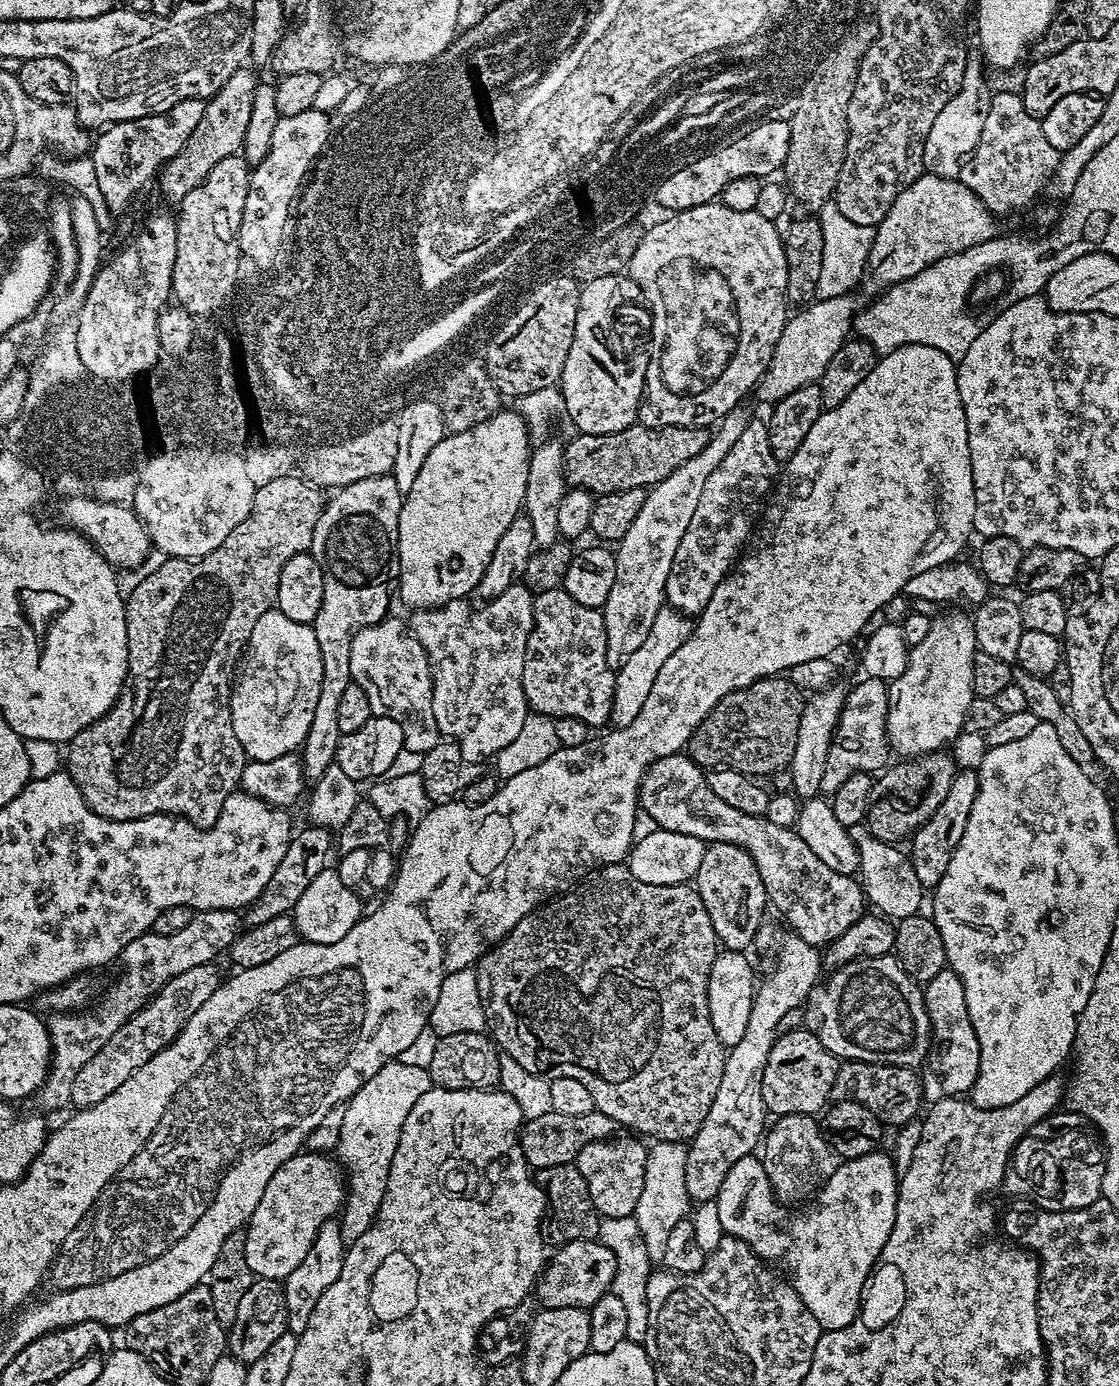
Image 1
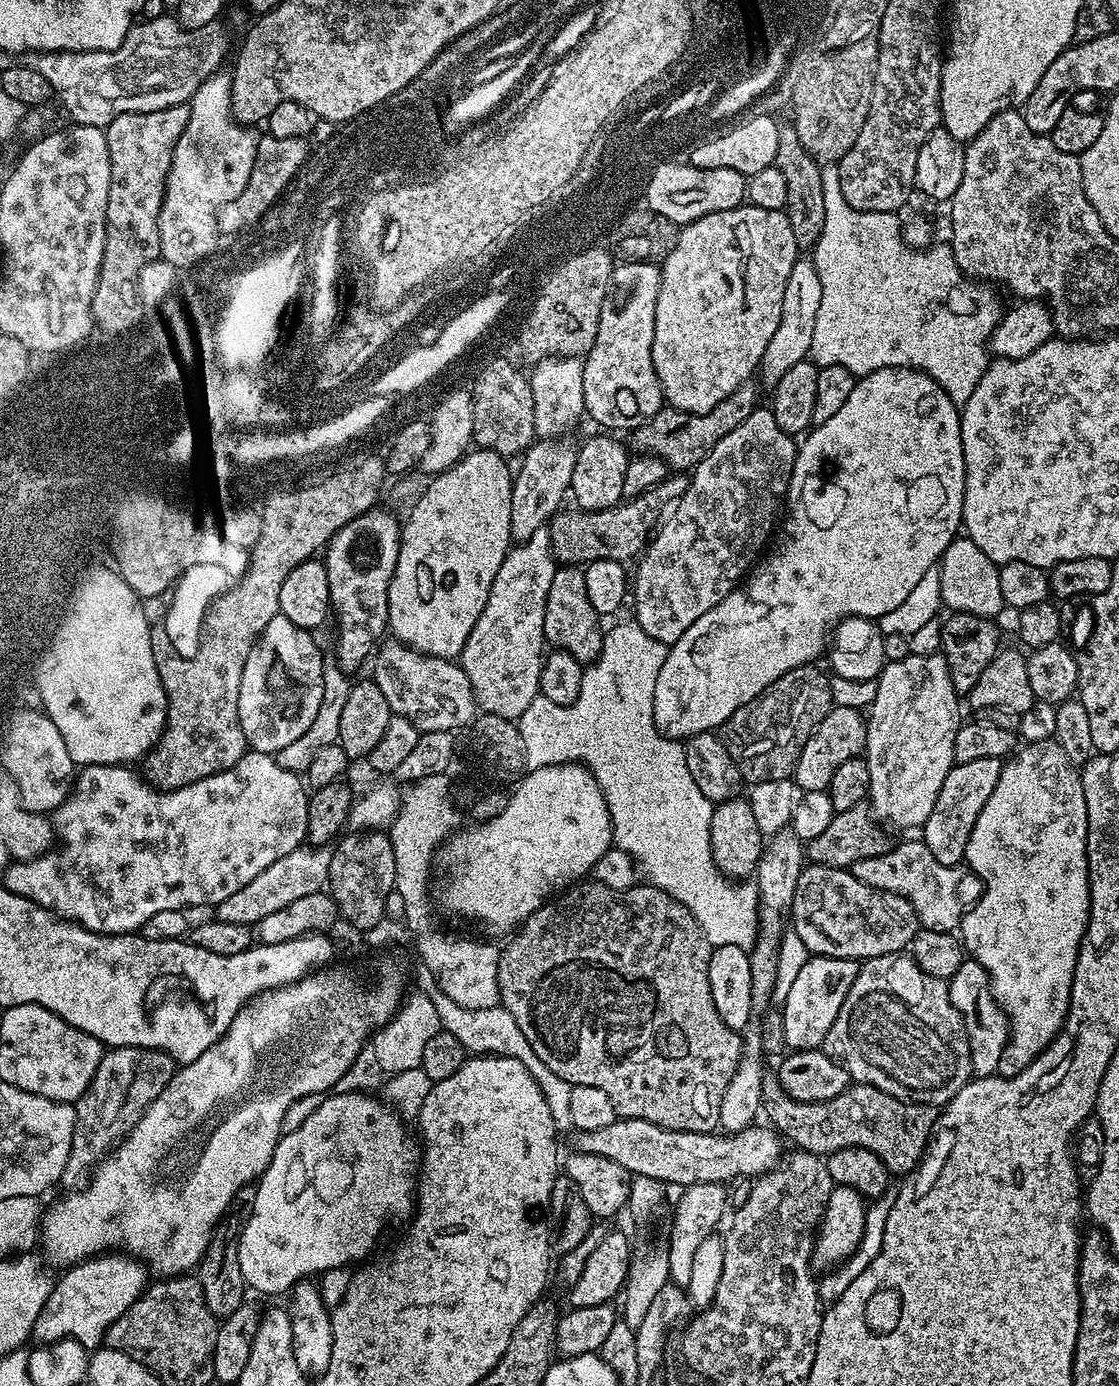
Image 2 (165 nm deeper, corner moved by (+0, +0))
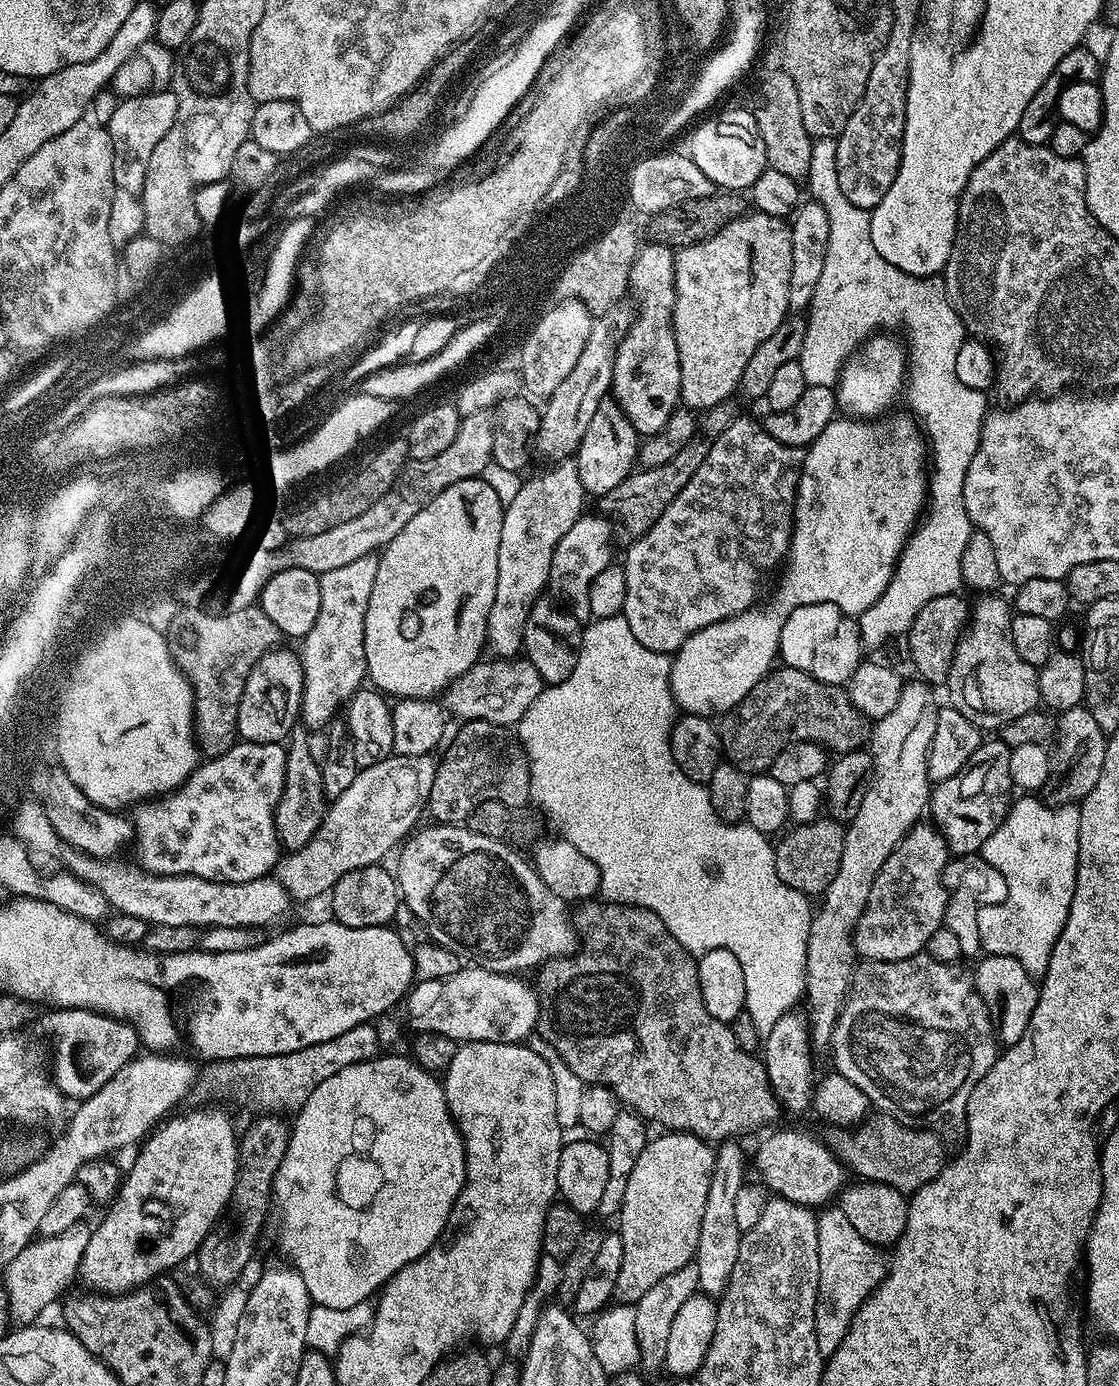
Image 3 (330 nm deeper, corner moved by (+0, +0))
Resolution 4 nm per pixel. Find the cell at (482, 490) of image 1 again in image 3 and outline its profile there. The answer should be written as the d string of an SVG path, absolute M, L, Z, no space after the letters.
M475 478L454 482L453 485L446 486L424 508L418 509L406 526L403 526L402 530L399 531L398 536L379 553L377 577L374 578L374 586L370 592L365 616L365 666L367 679L381 693L387 694L389 697L406 699L435 697L437 694L443 693L453 680L466 674L466 670L473 668L481 659L480 651L482 653L485 651L490 606L494 606L494 594L498 586L498 546L502 542L502 518L506 507L505 501L503 499L500 501L495 486L487 484L485 480L484 478Z

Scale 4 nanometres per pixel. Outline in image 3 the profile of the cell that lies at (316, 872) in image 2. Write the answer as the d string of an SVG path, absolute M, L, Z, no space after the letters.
M393 754L374 766L359 769L354 782L340 797L331 801L332 809L325 814L324 820L322 816L315 835L301 848L289 851L277 863L274 876L289 897L293 901L312 900L323 892L324 895L331 893L338 878L350 870L380 864L383 856L417 827L416 819L429 803L437 763L437 757L432 754Z

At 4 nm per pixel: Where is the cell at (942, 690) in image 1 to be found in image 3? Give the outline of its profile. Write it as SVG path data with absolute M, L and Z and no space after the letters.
M919 679L905 683L902 694L898 698L898 706L890 710L881 720L875 721L870 732L870 751L874 762L872 775L872 788L862 802L862 810L847 825L842 846L842 866L838 866L838 874L830 882L830 886L822 893L822 899L815 909L810 934L808 935L808 949L806 950L806 978L804 991L806 993L806 1015L808 1030L813 1045L817 1049L827 1049L832 1042L832 1030L840 1011L844 1008L844 1000L852 988L852 978L858 967L856 946L852 943L852 933L856 931L858 918L863 914L864 907L868 905L870 890L876 875L882 870L886 858L901 843L900 840L911 833L912 828L925 815L930 804L930 781L928 778L928 755L931 743L934 742L934 728L936 726L936 713L938 703L933 685Z

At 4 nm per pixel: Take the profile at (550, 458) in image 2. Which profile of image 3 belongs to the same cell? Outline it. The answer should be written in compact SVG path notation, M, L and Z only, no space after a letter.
M597 323L592 329L590 338L582 350L582 358L578 358L574 370L566 374L562 386L554 390L554 394L542 408L540 429L537 432L535 451L540 452L548 462L559 462L575 457L580 449L580 440L590 427L590 418L594 418L594 410L609 395L612 386L612 371L616 346L622 339L622 328L616 324Z

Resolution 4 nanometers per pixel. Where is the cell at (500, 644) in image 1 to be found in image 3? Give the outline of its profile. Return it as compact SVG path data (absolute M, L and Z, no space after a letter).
M575 459L561 460L549 468L549 472L526 481L504 509L502 542L498 546L498 586L494 606L490 606L486 641L487 651L496 658L512 658L521 651L526 620L541 599L540 591L548 588L554 550L562 542L562 534L586 512L586 493Z

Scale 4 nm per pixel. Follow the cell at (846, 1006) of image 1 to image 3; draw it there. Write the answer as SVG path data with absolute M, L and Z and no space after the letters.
M927 954L911 956L905 960L869 960L861 963L853 975L852 988L844 1000L844 1008L840 1011L840 1017L836 1020L836 1025L832 1030L830 1045L832 1060L836 1063L833 1064L835 1071L850 1078L850 1082L854 1082L854 1086L858 1086L858 1090L862 1090L862 1094L866 1094L869 1102L875 1107L876 1104L880 1107L877 1109L881 1113L894 1117L901 1124L934 1132L944 1142L949 1142L948 1140L960 1142L968 1135L968 1099L974 1086L978 1086L978 1082L982 1082L984 1075L992 1069L998 1055L996 1029L993 1028L990 1014L978 994L973 973L969 969L967 972L962 965L963 963L960 962L947 964L936 961L934 957Z

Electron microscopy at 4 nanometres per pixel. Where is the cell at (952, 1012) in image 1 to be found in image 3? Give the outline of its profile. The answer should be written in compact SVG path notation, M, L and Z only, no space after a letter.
M984 954L975 963L976 989L990 1014L999 1043L1004 1046L1016 1044L1018 1038L1026 1034L1026 1026L1030 1026L1030 1014L1034 1014L1034 1006L1040 997L1037 977L1031 976L1022 962L1009 956Z

